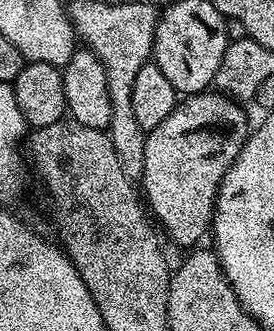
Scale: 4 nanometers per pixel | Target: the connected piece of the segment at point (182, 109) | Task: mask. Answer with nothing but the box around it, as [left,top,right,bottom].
[139,91,251,246]

